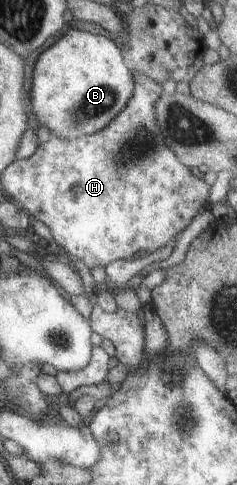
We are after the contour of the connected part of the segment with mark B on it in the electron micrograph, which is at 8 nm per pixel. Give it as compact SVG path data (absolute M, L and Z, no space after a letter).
M69 29L43 51L33 69L30 100L39 125L58 138L74 140L101 131L131 99L133 71L123 61L124 53L111 39Z

